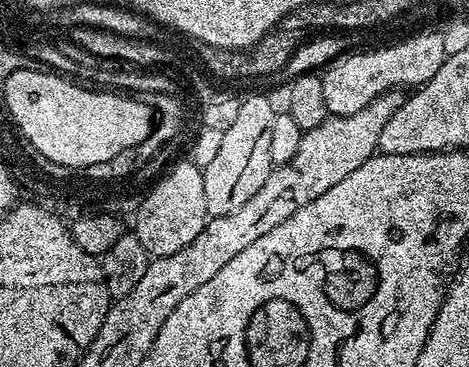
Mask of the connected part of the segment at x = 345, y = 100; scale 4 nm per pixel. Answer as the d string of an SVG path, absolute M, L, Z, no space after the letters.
M417 33L414 37L405 37L402 41L397 41L394 45L385 45L382 49L369 49L366 53L353 53L334 58L328 65L320 70L319 76L323 83L323 100L327 102L327 111L335 117L343 115L355 115L355 111L363 111L371 99L375 99L380 93L385 93L389 89L398 87L420 87L426 85L443 67L446 59L446 51L443 47L443 36L437 33Z

